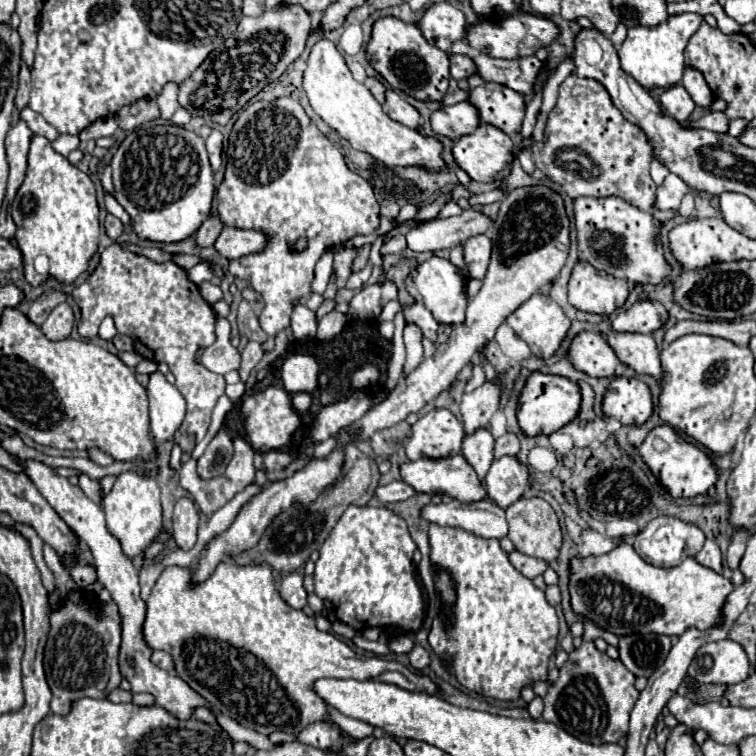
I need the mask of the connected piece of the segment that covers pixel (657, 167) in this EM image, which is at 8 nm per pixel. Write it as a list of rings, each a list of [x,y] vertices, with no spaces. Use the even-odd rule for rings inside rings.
[[[654,158],[654,160],[652,160],[652,180],[660,186],[668,174],[670,174],[668,168],[664,168],[664,164],[660,164],[660,162]]]

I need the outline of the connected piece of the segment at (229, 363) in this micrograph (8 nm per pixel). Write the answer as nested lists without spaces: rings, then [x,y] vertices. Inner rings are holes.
[[[226,318],[216,320],[216,342],[204,350],[202,364],[216,374],[240,368],[240,354],[230,344],[230,324]]]

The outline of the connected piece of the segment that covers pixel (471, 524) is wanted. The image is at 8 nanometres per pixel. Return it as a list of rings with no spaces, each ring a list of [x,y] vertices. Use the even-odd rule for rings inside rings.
[[[452,500],[448,504],[428,504],[422,516],[428,522],[436,522],[440,526],[462,528],[480,538],[500,540],[508,536],[506,514],[492,500],[480,500],[480,502],[470,502],[470,504],[460,502],[460,500]]]

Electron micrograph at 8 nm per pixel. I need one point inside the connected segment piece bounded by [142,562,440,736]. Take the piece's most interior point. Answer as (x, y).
(234, 640)

